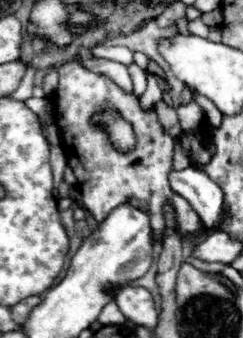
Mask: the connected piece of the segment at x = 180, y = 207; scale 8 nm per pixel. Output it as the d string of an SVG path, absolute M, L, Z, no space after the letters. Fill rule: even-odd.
M68 62L60 66L58 74L60 74L60 82L56 88L54 106L56 106L56 124L62 134L62 150L66 154L68 166L74 170L74 176L78 178L82 204L96 218L96 222L102 222L116 206L128 200L130 204L134 204L136 208L144 210L150 216L154 238L160 238L160 232L164 230L162 206L164 202L170 200L176 210L176 220L182 234L190 234L196 230L210 232L202 226L200 216L190 208L190 204L182 196L172 192L168 184L164 184L164 192L154 192L150 196L150 162L148 162L148 152L146 152L146 130L162 128L156 118L156 112L152 108L144 110L140 106L140 100L134 94L126 94L110 78L92 74L76 62ZM102 112L118 112L126 122L132 124L134 136L136 136L134 150L120 152L112 146L112 140L108 138L106 128L92 120L92 116L102 114ZM132 158L138 158L138 160L132 162Z

